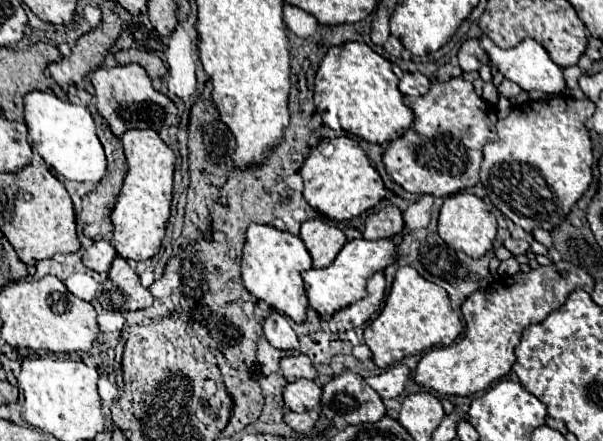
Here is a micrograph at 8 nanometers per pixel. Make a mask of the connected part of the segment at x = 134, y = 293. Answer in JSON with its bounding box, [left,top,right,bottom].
[102,255,154,311]

